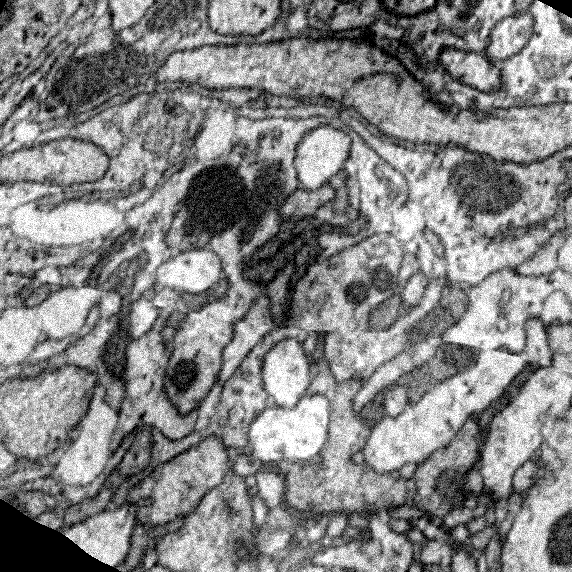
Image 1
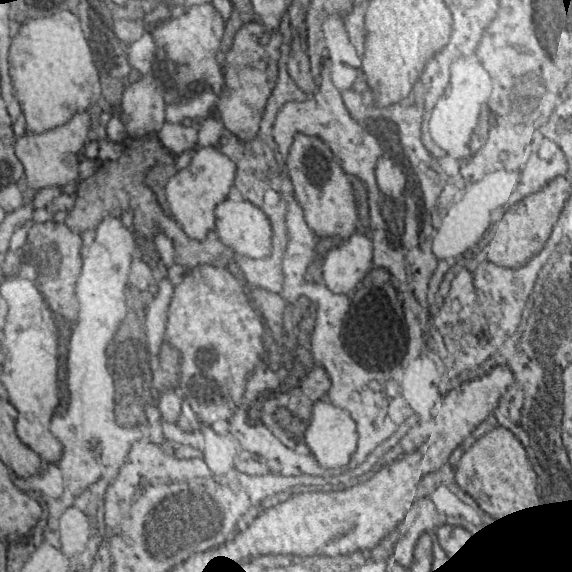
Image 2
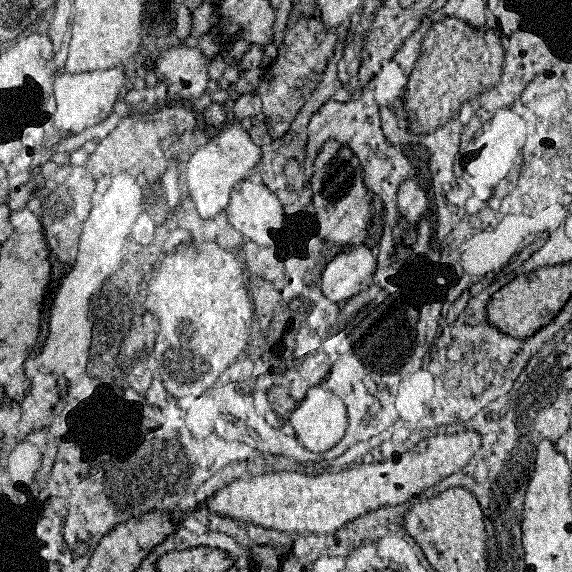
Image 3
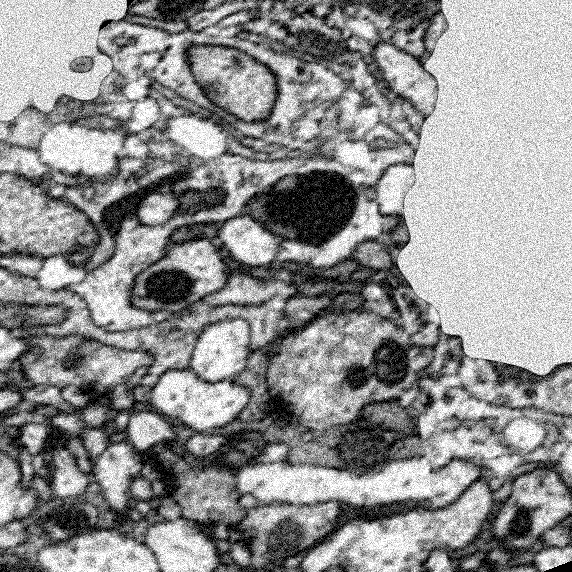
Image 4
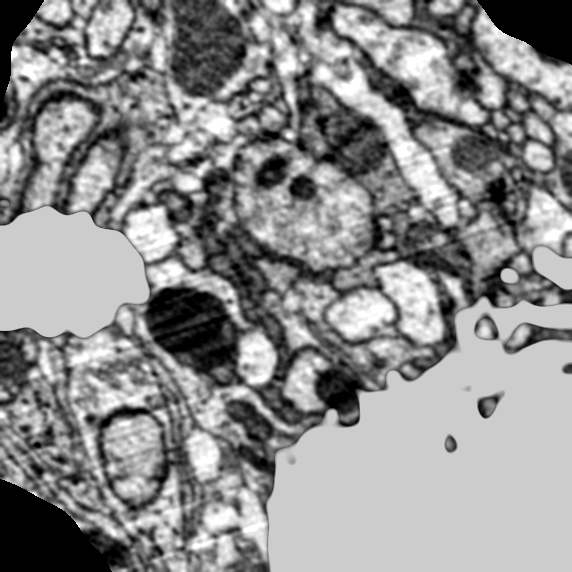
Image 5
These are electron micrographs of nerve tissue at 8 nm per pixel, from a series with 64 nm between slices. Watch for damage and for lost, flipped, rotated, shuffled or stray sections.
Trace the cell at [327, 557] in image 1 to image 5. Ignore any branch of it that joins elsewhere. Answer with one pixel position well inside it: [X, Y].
[540, 234]

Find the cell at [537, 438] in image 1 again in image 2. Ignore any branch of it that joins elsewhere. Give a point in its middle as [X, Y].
[29, 374]

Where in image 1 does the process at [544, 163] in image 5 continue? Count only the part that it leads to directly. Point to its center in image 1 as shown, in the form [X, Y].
[435, 550]

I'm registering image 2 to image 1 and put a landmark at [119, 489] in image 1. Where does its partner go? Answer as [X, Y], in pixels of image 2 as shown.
[288, 30]

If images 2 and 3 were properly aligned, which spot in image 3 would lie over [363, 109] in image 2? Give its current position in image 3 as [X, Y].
[399, 125]

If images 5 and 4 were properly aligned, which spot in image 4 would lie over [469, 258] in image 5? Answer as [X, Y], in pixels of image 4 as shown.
[204, 469]

